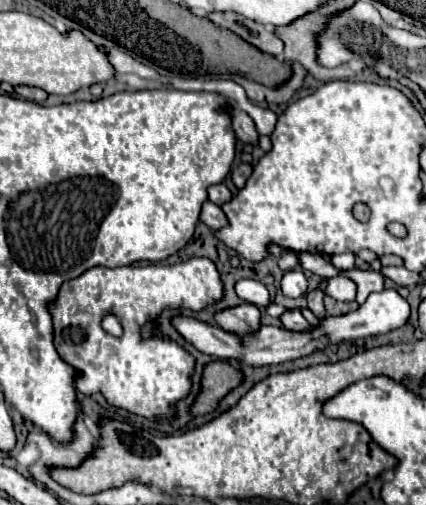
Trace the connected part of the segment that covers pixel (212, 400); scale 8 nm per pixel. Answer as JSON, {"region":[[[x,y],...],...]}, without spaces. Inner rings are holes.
{"region":[[[210,361],[208,365],[204,365],[202,371],[202,389],[196,395],[190,413],[192,415],[206,415],[212,413],[218,405],[218,401],[230,391],[234,389],[238,383],[242,381],[242,375],[238,369],[230,367],[224,361]]]}

